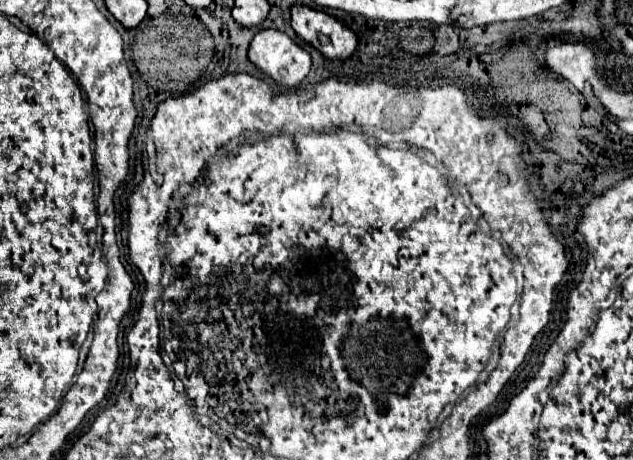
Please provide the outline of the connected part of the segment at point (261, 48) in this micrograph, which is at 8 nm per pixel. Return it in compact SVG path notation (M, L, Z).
M276 29L258 31L248 57L266 77L288 89L296 87L310 71L310 55Z

